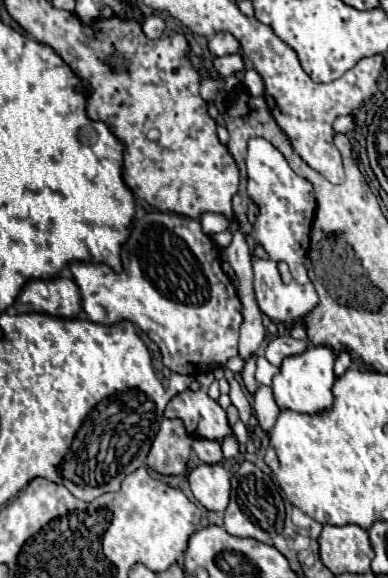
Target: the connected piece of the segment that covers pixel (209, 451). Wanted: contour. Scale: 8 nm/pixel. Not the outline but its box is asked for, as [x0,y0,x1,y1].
[193,438,223,464]

